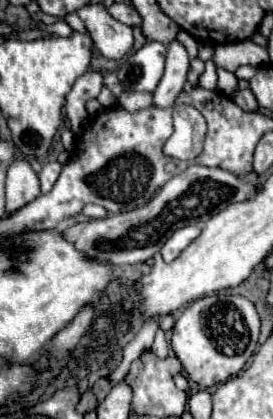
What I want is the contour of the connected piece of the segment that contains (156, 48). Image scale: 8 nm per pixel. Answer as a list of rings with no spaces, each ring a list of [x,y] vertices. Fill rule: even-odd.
[[[151,40],[143,48],[139,48],[129,60],[125,60],[119,70],[123,90],[153,92],[163,74],[165,50],[165,44]]]

